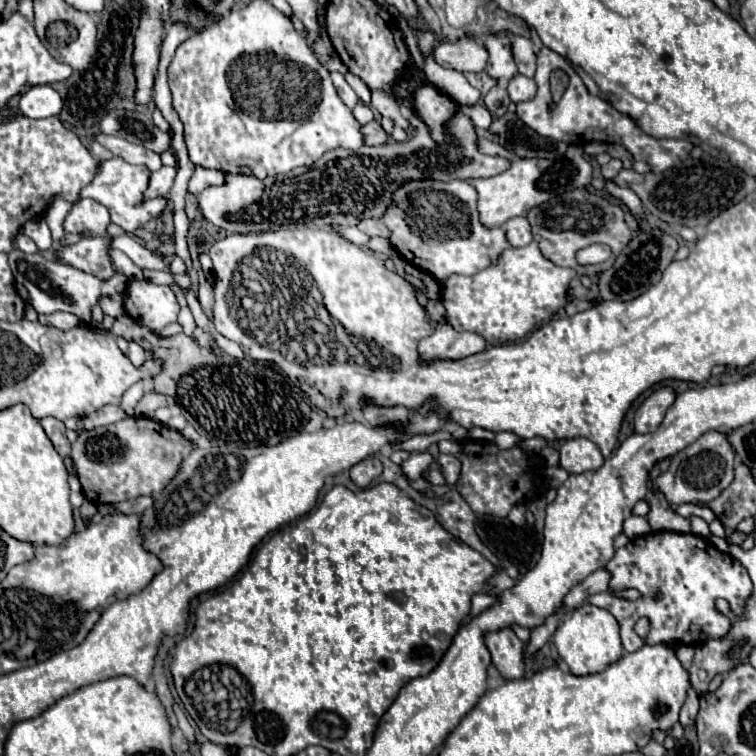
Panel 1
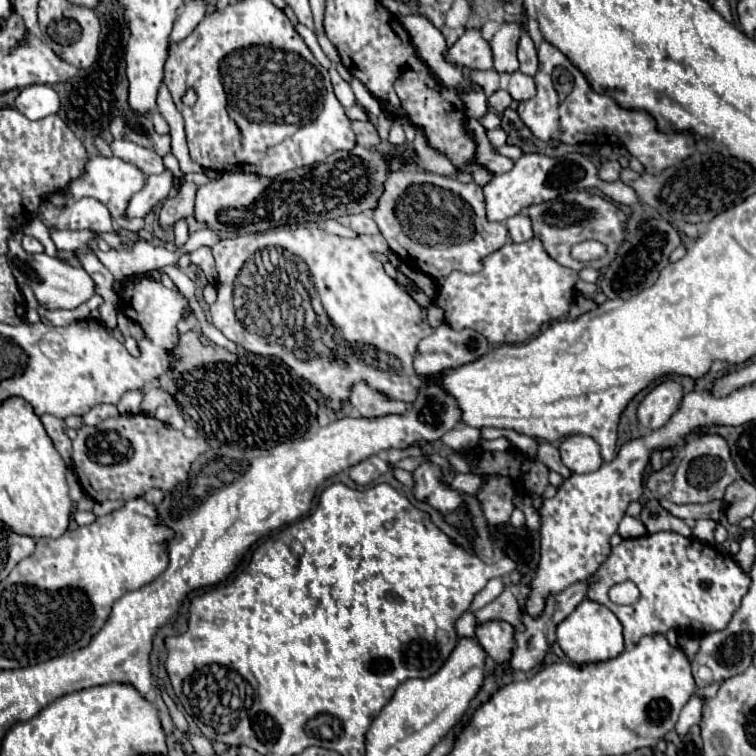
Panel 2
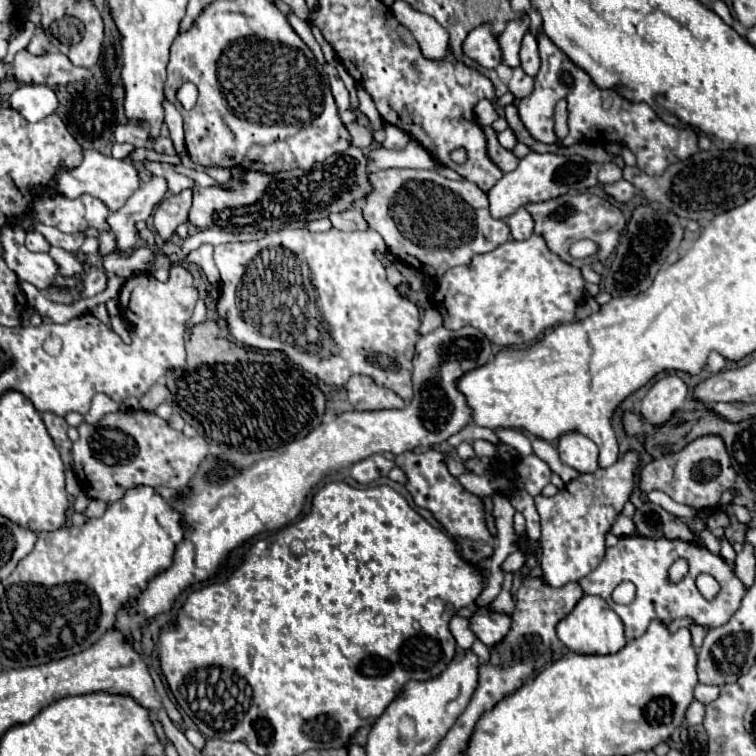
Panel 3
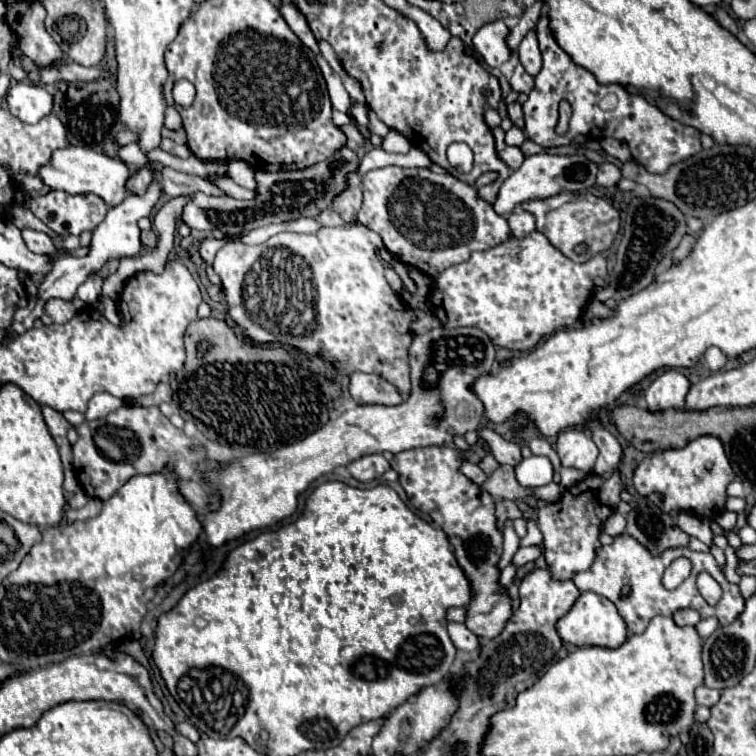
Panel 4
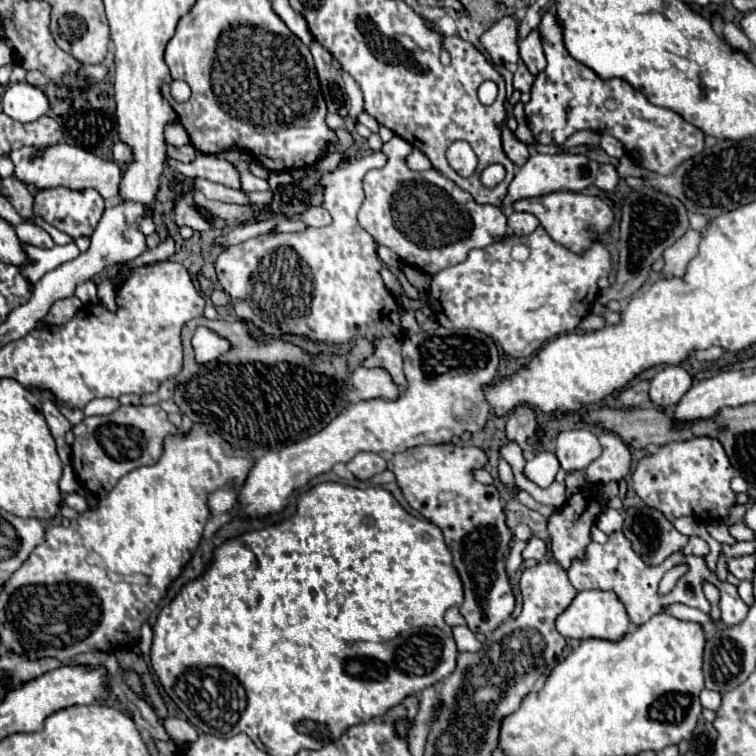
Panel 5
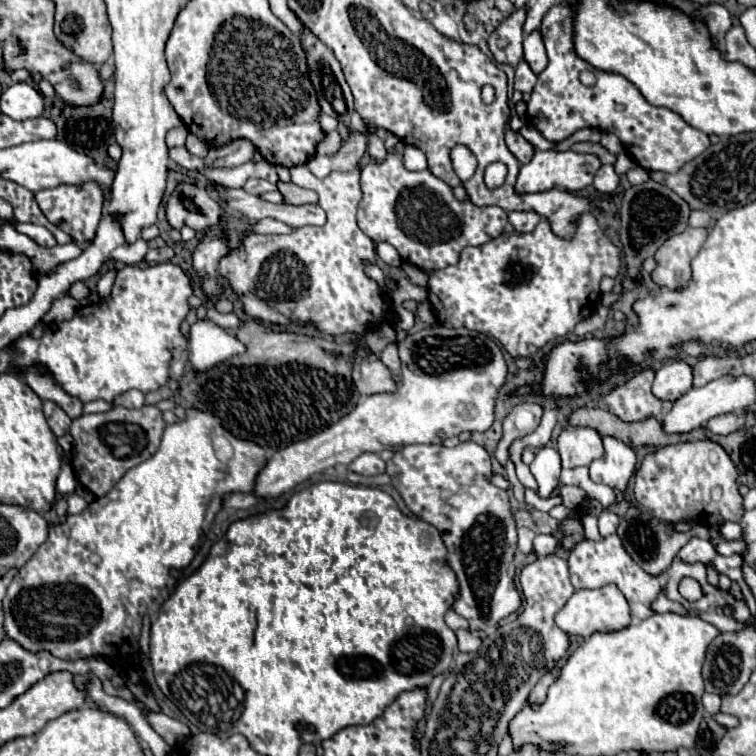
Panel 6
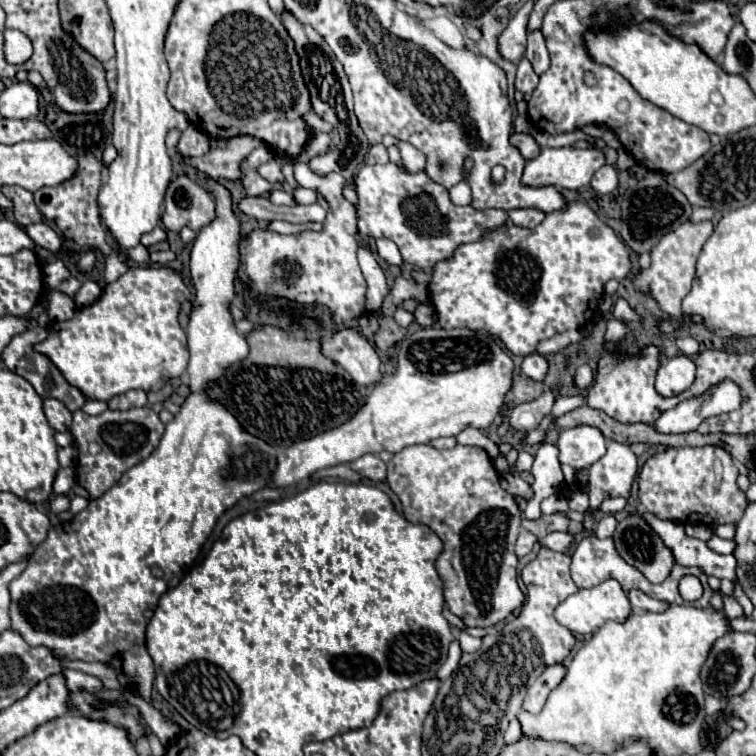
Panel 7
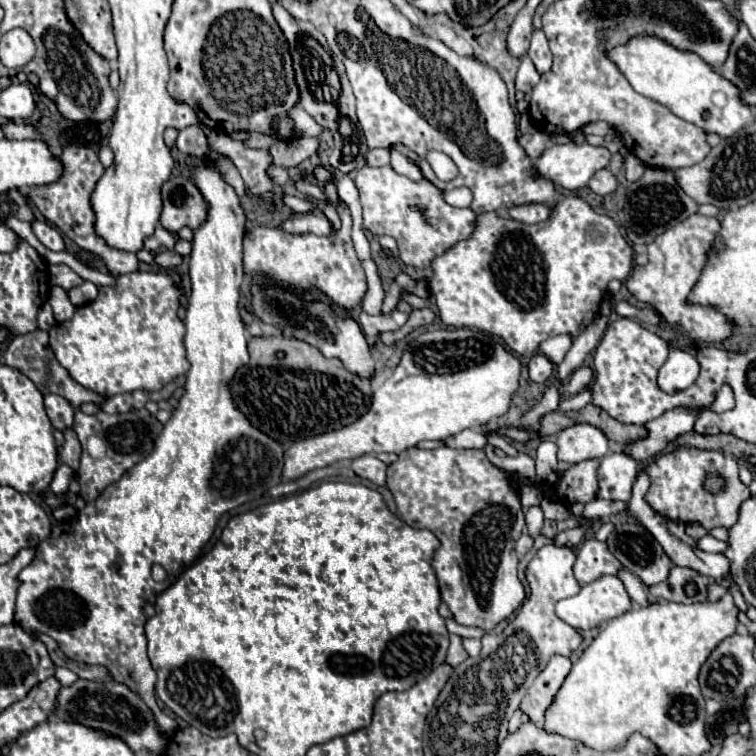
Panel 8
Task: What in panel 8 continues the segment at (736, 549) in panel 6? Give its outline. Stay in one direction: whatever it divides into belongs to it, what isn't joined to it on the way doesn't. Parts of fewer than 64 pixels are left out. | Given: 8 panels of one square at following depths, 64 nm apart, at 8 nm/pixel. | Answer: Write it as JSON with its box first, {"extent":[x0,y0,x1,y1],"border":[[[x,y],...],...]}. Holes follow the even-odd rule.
{"extent":[698,536,728,552],"border":[[[704,536],[702,540],[698,540],[698,546],[706,552],[724,552],[724,548],[728,548],[728,542],[722,542],[722,540],[716,540],[714,536]]]}

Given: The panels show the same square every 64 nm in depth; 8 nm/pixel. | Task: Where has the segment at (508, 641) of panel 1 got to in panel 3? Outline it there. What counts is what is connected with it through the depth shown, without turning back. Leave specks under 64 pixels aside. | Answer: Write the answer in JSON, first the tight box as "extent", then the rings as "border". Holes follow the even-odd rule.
{"extent":[470,608,510,648],"border":[[[478,608],[470,618],[470,628],[484,646],[494,648],[508,634],[510,618],[504,614],[488,614],[488,608]]]}

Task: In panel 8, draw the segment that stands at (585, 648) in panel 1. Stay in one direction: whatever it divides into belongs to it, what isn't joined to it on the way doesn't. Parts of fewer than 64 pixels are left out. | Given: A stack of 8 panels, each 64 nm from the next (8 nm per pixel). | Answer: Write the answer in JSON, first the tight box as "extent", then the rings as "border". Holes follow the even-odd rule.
{"extent":[556,576,632,630],"border":[[[602,576],[596,582],[582,586],[576,596],[560,600],[556,604],[556,616],[560,620],[564,620],[566,624],[570,624],[572,628],[576,628],[576,630],[592,630],[592,628],[600,626],[606,620],[622,616],[630,608],[632,608],[632,600],[626,594],[626,588],[624,588],[622,580],[618,576]]]}

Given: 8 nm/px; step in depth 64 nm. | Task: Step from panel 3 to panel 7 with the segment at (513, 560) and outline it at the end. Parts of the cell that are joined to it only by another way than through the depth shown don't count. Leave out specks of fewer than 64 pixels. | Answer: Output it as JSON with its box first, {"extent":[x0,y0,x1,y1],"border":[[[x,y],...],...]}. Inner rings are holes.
{"extent":[538,532,574,552],"border":[[[552,532],[544,538],[540,538],[538,542],[540,542],[542,548],[550,548],[550,550],[556,550],[556,552],[566,552],[568,546],[572,544],[572,540],[574,540],[574,536],[568,534],[568,532]]]}

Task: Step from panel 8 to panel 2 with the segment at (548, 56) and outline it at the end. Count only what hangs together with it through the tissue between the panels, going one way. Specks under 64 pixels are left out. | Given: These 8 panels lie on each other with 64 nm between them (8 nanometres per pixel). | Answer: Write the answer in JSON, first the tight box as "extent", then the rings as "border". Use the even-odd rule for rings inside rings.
{"extent":[518,34,538,76],"border":[[[528,34],[520,36],[518,42],[518,62],[520,62],[520,72],[526,76],[534,76],[538,70],[538,56],[536,48],[532,44],[532,38]]]}

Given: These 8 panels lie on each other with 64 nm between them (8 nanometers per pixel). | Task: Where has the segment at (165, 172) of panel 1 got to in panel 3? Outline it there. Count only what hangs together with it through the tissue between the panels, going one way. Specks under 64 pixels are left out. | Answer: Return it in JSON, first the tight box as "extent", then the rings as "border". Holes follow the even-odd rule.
{"extent":[100,176,168,254],"border":[[[152,176],[148,182],[144,182],[130,198],[128,202],[118,210],[112,212],[108,218],[110,230],[100,232],[100,254],[108,254],[114,250],[128,250],[136,246],[136,228],[134,224],[138,220],[146,220],[154,206],[166,196],[168,182],[166,178]]]}

